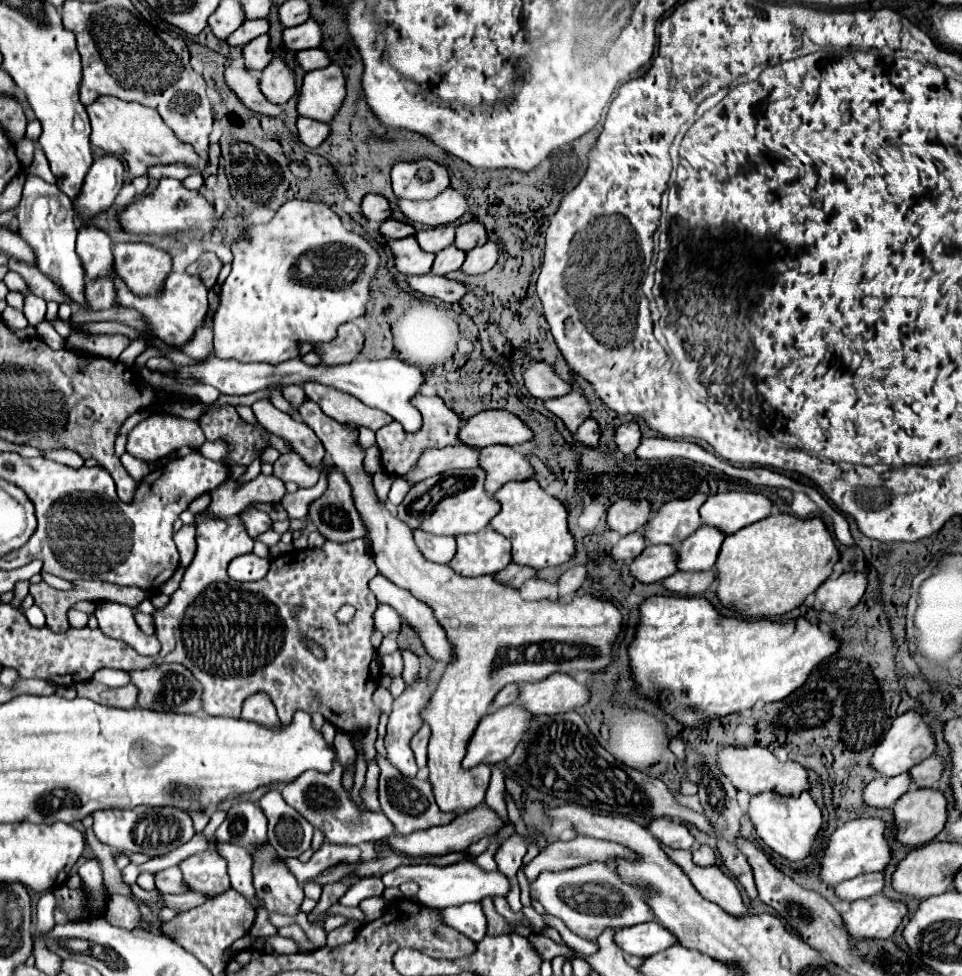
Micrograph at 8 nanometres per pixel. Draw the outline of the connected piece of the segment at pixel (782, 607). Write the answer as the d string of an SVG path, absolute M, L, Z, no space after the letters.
M788 513L770 515L724 539L716 559L716 595L724 607L744 617L780 617L802 605L832 573L836 561L838 549L834 539L818 517L800 519Z

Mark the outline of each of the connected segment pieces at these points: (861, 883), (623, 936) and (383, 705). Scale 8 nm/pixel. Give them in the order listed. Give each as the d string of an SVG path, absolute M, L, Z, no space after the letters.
M878 871L872 875L860 875L856 879L848 879L844 883L838 883L834 887L834 893L838 899L852 903L856 899L868 899L868 897L880 893L882 887L884 887L884 875Z
M648 921L648 923L640 923L636 927L620 929L620 931L616 931L614 941L626 953L642 957L642 959L646 959L648 955L656 955L678 943L678 939L666 927L662 927L658 921Z
M382 685L376 689L376 693L374 693L374 703L382 709L382 713L390 713L392 711L392 695L390 695L390 691L388 689L384 689Z

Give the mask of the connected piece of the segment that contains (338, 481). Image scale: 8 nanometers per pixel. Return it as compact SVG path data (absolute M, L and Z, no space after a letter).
M322 461L320 467L324 467L324 465L328 467L328 489L322 493L322 497L318 497L316 501L312 501L308 505L308 513L310 513L312 523L316 525L316 529L322 537L326 537L328 541L334 541L334 543L348 543L352 539L366 537L366 529L364 529L364 523L354 507L352 491L350 491L346 477L338 469L334 469L330 463Z

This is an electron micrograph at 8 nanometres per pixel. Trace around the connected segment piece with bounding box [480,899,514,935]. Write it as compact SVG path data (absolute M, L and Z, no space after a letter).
M482 899L482 911L486 915L488 927L486 927L486 935L504 935L504 933L514 933L514 929L508 925L508 921L496 913L492 899Z

